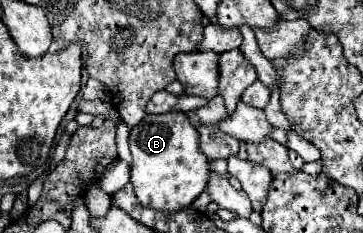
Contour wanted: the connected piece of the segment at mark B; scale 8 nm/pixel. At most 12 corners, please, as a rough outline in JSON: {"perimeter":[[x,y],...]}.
{"perimeter":[[184,113],[130,129],[130,183],[144,207],[182,211],[208,183]]}

